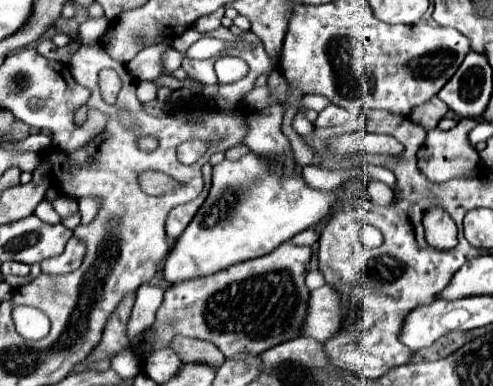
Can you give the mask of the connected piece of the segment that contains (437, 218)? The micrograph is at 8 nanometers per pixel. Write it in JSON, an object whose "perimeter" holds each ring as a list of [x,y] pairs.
{"perimeter":[[[432,207],[424,213],[422,225],[426,229],[426,241],[436,249],[450,249],[456,245],[456,223],[442,207]]]}

